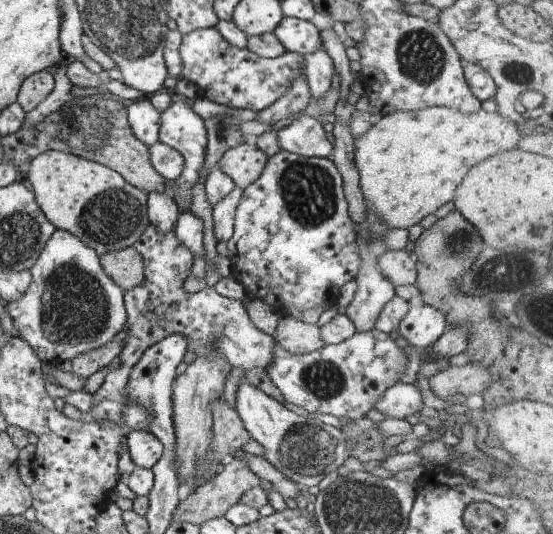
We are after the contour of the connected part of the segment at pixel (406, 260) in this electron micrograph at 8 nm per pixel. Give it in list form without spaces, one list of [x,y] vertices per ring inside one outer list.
[[[388,250],[380,256],[380,268],[384,276],[394,284],[394,287],[415,285],[417,263],[410,258],[406,250]]]

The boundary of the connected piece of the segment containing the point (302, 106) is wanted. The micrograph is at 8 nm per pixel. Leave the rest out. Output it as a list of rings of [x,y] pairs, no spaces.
[[[298,74],[290,86],[288,91],[277,101],[268,106],[266,110],[258,112],[256,121],[264,122],[264,124],[274,125],[279,120],[286,120],[292,116],[298,116],[300,112],[305,111],[307,106],[313,101],[305,74]]]

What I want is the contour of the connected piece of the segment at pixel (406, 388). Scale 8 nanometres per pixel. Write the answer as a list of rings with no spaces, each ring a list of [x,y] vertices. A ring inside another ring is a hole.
[[[416,382],[413,384],[398,383],[388,388],[374,408],[384,416],[394,419],[404,419],[417,415],[424,407],[422,393]]]

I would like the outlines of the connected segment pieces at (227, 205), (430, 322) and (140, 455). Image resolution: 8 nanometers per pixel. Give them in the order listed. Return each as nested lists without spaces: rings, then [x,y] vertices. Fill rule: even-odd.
[[[235,186],[234,190],[213,206],[214,236],[217,242],[228,243],[234,236],[235,213],[242,199],[243,191]]]
[[[410,306],[398,324],[400,341],[406,345],[429,350],[445,334],[449,325],[445,313],[434,306]]]
[[[133,430],[127,433],[130,457],[137,467],[153,469],[162,457],[163,443],[151,431]]]

